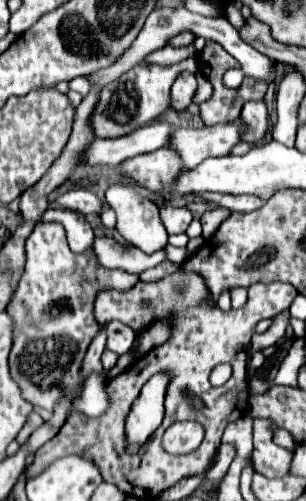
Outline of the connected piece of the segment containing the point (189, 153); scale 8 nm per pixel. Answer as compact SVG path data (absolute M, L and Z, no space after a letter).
M237 118L233 122L205 126L199 130L179 128L173 132L173 140L169 146L179 152L187 168L195 168L205 158L219 158L229 156L231 148L243 140L243 134L249 130L249 126Z

